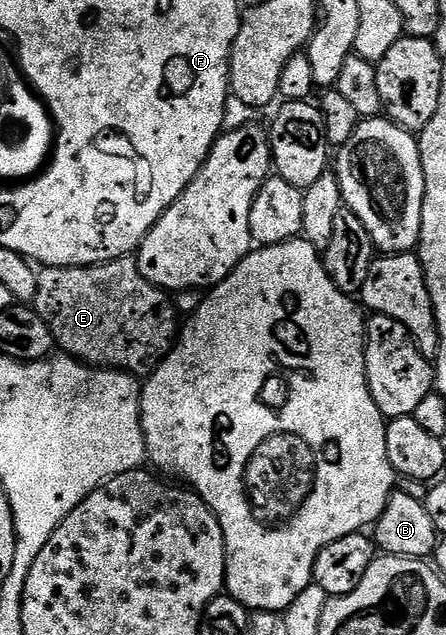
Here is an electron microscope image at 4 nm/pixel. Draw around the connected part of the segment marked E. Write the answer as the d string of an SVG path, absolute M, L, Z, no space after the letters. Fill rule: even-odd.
M124 257L92 267L43 267L39 271L33 306L41 321L49 325L49 333L53 333L56 348L62 354L93 367L146 377L157 370L159 362L170 353L177 338L177 307L167 299L170 299L168 292L141 277L134 258Z

